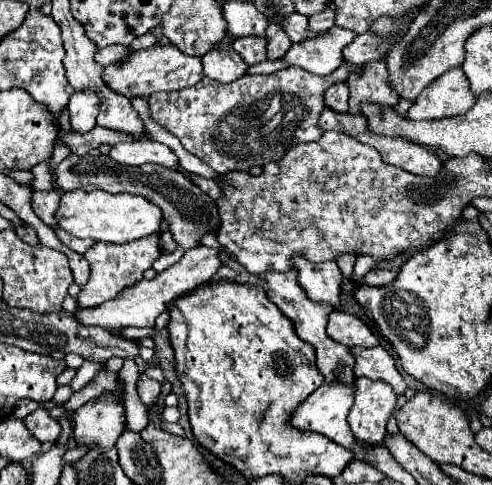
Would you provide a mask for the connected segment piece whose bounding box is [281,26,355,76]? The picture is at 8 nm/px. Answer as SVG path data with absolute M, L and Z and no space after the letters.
M333 26L327 34L293 44L281 58L287 66L299 66L307 72L327 76L343 64L341 50L355 38L353 32Z

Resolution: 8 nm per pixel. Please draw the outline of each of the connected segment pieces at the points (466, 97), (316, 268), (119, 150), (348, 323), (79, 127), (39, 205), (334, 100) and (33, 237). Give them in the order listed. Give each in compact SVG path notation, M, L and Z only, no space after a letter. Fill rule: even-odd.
M463 66L449 68L437 80L433 80L409 108L411 120L433 120L465 114L475 104L475 96L469 88Z
M297 260L299 286L305 290L309 300L327 302L333 308L341 306L341 282L343 276L337 264L309 264Z
M143 140L143 142L119 142L115 146L111 146L109 156L125 166L141 166L147 162L153 164L161 164L165 168L177 168L179 166L179 158L177 154L161 144L161 142L153 142L153 140Z
M331 312L329 316L329 324L327 324L327 334L343 344L343 346L363 346L363 348L371 348L379 344L379 338L371 332L371 328L357 316L347 314L347 312Z
M89 88L73 92L69 98L71 112L71 128L75 132L89 132L95 126L95 118L99 112L99 96L97 92L89 92Z
M57 190L33 192L33 210L47 226L59 226L57 218L55 218L57 208L59 208L59 198L61 198L61 194Z
M335 82L325 90L325 104L333 108L335 112L347 112L349 110L349 92L345 82Z
M21 226L21 228L15 228L15 232L17 232L17 236L19 236L23 242L33 244L33 246L39 244L39 238L37 238L37 234L33 232L33 228L29 228L29 226Z

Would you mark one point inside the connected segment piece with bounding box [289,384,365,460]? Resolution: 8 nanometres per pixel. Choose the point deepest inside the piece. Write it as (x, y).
(325, 411)

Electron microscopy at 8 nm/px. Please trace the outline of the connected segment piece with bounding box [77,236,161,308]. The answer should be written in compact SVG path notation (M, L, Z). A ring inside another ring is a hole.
M147 236L141 240L133 240L129 244L105 244L95 242L91 250L87 250L85 258L91 268L89 282L81 288L77 296L77 308L95 308L107 300L117 298L123 290L139 284L143 280L143 272L151 268L151 264L161 256L159 236Z

